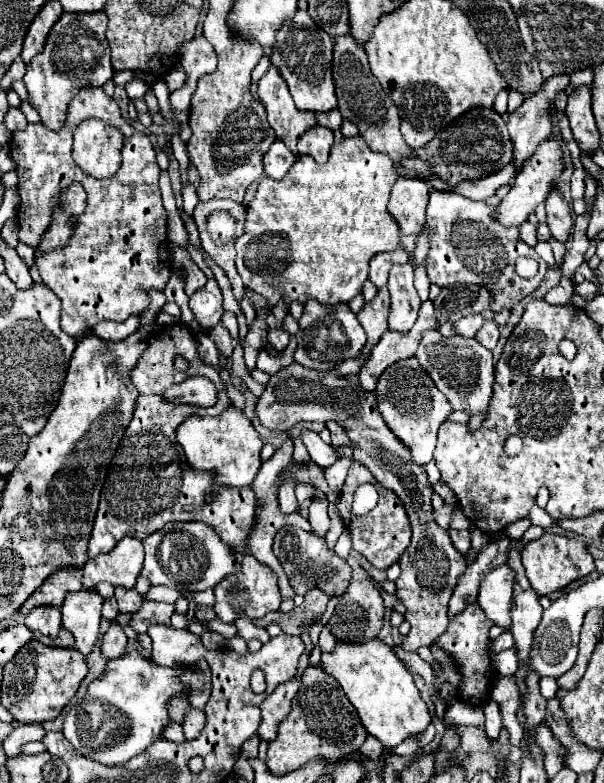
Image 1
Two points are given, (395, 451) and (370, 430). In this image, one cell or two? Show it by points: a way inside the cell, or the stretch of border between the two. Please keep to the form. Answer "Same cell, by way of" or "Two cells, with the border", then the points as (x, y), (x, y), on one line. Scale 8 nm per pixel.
Same cell, by way of (383, 439)

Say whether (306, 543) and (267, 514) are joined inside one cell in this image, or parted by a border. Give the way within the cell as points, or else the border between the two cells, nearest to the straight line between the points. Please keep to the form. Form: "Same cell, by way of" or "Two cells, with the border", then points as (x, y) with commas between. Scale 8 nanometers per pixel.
Two cells, with the border (295, 595), (282, 565), (274, 554), (274, 538), (278, 531), (287, 525), (301, 528), (305, 532), (313, 532)

